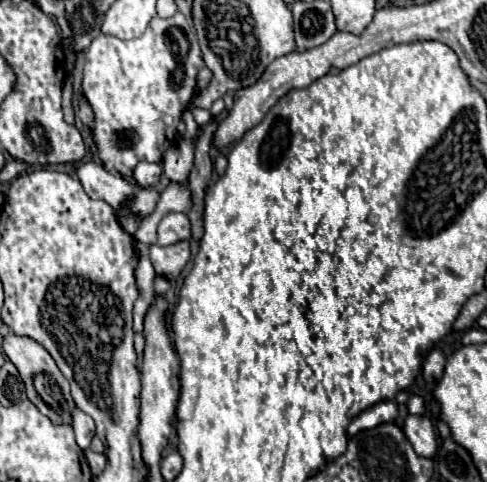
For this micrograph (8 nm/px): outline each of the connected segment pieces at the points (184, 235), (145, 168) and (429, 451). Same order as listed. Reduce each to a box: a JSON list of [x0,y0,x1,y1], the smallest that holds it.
[[159,212,191,246],[133,162,161,188],[403,414,437,458]]

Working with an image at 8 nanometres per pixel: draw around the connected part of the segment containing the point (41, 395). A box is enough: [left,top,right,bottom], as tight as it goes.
[3,334,75,424]

